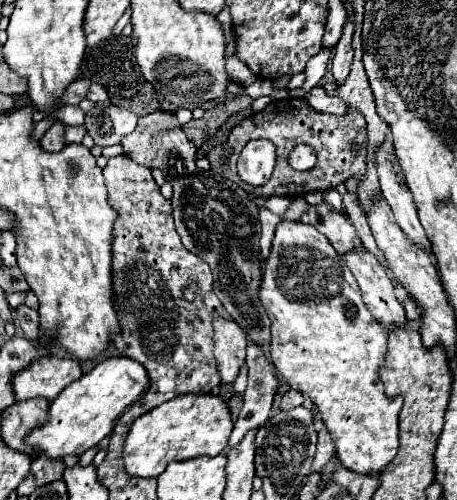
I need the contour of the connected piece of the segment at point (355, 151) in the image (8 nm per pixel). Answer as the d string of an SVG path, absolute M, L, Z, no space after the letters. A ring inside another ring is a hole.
M286 98L286 100L274 100L278 110L274 116L268 118L268 128L272 128L270 140L278 148L278 160L272 178L262 186L250 186L244 184L242 188L258 194L258 196L286 196L286 198L298 198L308 192L324 192L328 188L336 188L338 184L346 182L348 178L356 176L362 180L366 172L366 120L360 112L350 110L346 116L334 116L334 114L320 114L314 112L302 98ZM296 144L310 144L318 154L318 164L310 172L296 172L288 164L288 154Z

